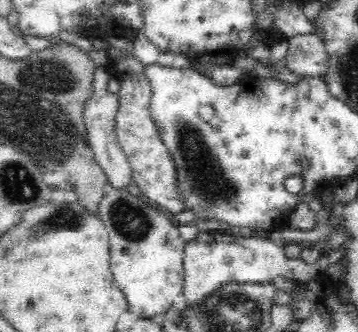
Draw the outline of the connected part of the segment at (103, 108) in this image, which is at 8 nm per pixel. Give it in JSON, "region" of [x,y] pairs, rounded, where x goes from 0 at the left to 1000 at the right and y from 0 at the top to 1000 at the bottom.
{"region":[[[268,199],[254,235],[254,280],[232,307],[229,361],[235,364],[235,377],[240,377],[243,431],[254,440],[271,491],[293,515],[302,548],[299,560],[330,560],[341,572],[355,572],[363,542],[372,542],[372,530],[355,470],[327,425],[318,380],[318,352],[327,343],[332,295],[324,280],[307,283],[302,277],[296,247],[302,247],[299,202]]]}

